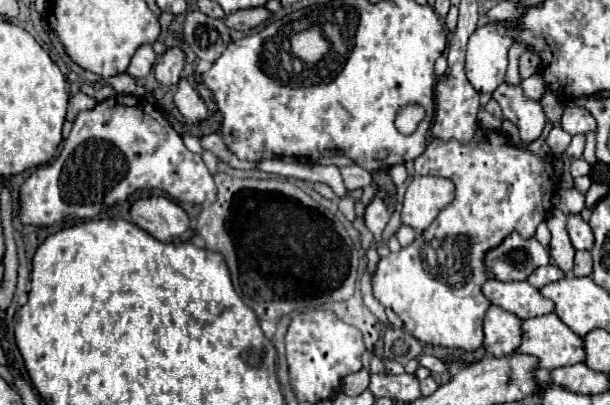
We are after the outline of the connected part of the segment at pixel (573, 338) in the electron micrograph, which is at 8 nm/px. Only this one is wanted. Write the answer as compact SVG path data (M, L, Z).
M557 314L523 320L523 342L519 354L539 358L539 368L553 370L585 360L583 338L565 326Z

